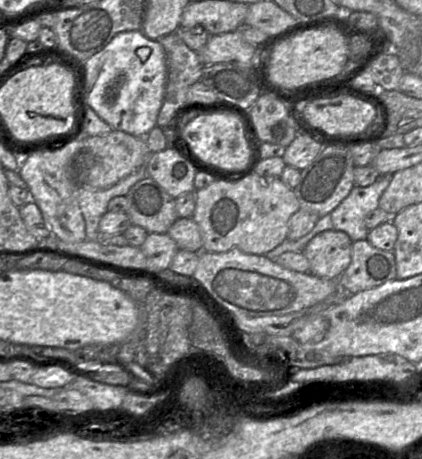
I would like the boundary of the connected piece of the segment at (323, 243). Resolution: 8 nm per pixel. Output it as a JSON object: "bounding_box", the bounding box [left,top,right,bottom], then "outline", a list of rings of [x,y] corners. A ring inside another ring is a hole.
{"bounding_box":[303,231,352,279],"outline":[[[343,231],[317,234],[303,251],[309,262],[309,273],[323,279],[338,279],[351,263],[352,243]]]}

